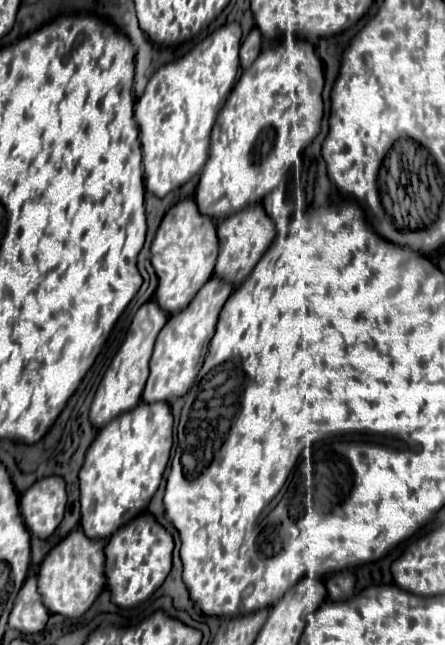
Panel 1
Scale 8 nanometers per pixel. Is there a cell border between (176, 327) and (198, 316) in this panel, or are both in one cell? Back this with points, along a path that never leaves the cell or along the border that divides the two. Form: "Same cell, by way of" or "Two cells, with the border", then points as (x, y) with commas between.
Same cell, by way of (187, 323)

